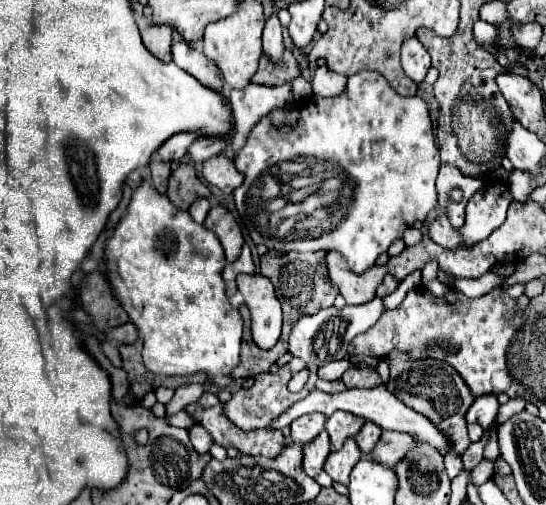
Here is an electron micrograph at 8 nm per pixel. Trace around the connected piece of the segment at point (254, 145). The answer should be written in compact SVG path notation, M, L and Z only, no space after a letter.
M371 71L357 73L347 81L347 93L343 93L343 97L335 97L331 101L315 97L301 103L299 109L279 109L279 113L271 113L271 117L263 117L259 125L255 125L255 129L247 137L243 151L235 159L237 171L245 175L243 185L233 191L235 207L240 217L246 217L247 191L251 183L265 169L297 157L315 157L321 161L337 163L353 181L353 203L349 205L345 219L339 221L335 229L323 233L321 237L303 237L297 241L285 241L275 237L263 237L255 227L251 227L249 235L255 241L255 245L263 243L267 249L275 251L317 251L321 247L329 251L339 249L345 255L351 271L363 273L375 265L377 257L385 253L395 239L403 237L403 231L407 227L411 227L415 221L423 221L437 203L435 179L439 173L439 149L435 143L427 103L421 97L399 97L395 91L391 91L387 81L379 77L379 73Z

